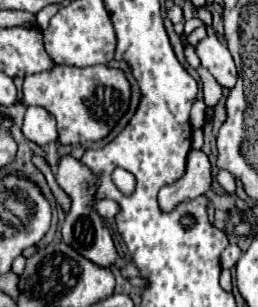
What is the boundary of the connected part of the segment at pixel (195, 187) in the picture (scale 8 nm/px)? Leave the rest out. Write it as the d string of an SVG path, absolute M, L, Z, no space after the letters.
M194 149L188 155L188 167L186 167L184 177L160 189L158 205L162 211L168 213L180 203L186 203L190 199L196 199L198 195L204 195L210 189L210 183L212 183L210 161L202 151Z

